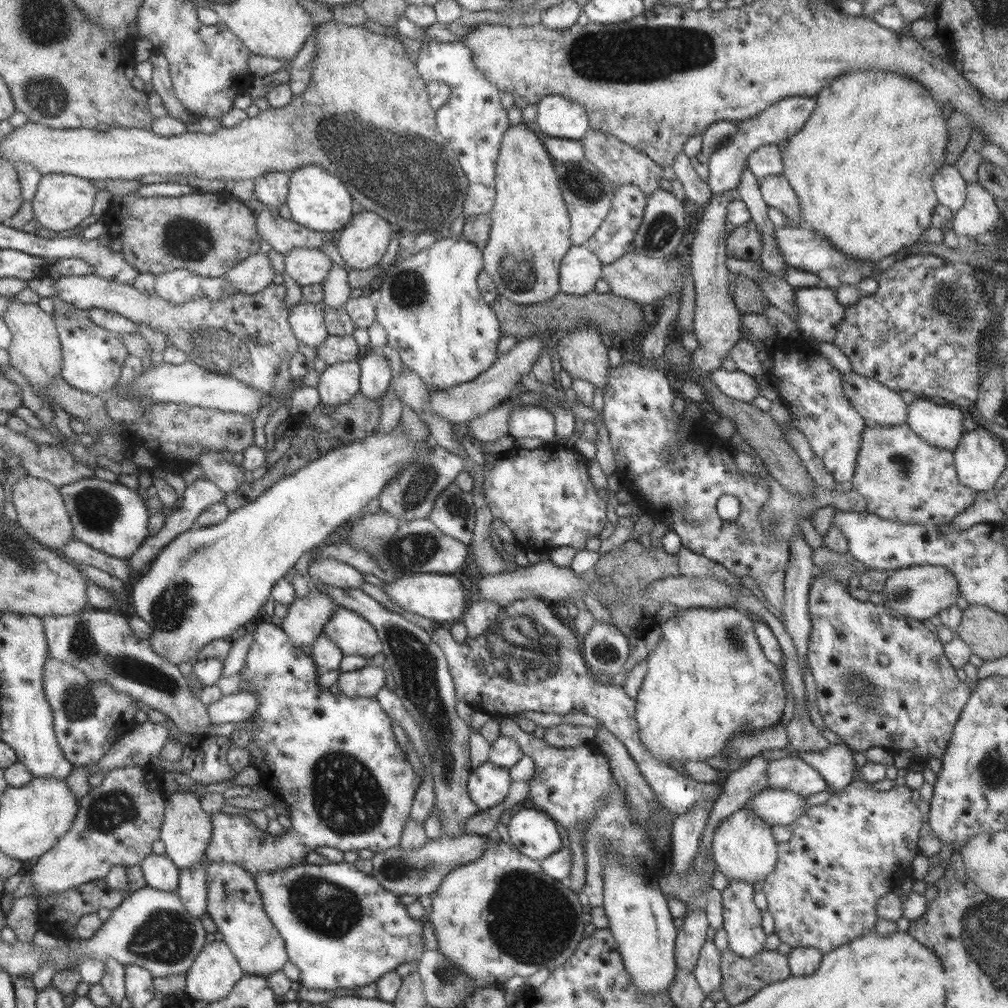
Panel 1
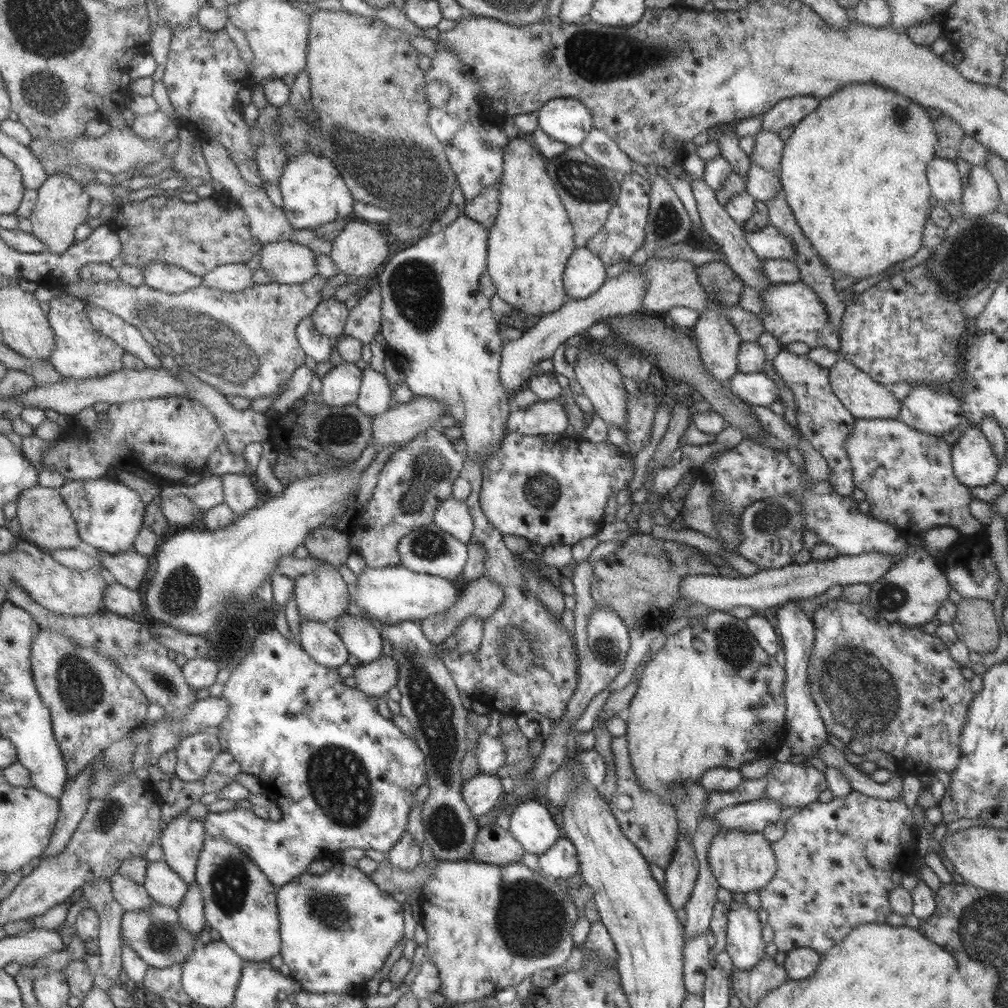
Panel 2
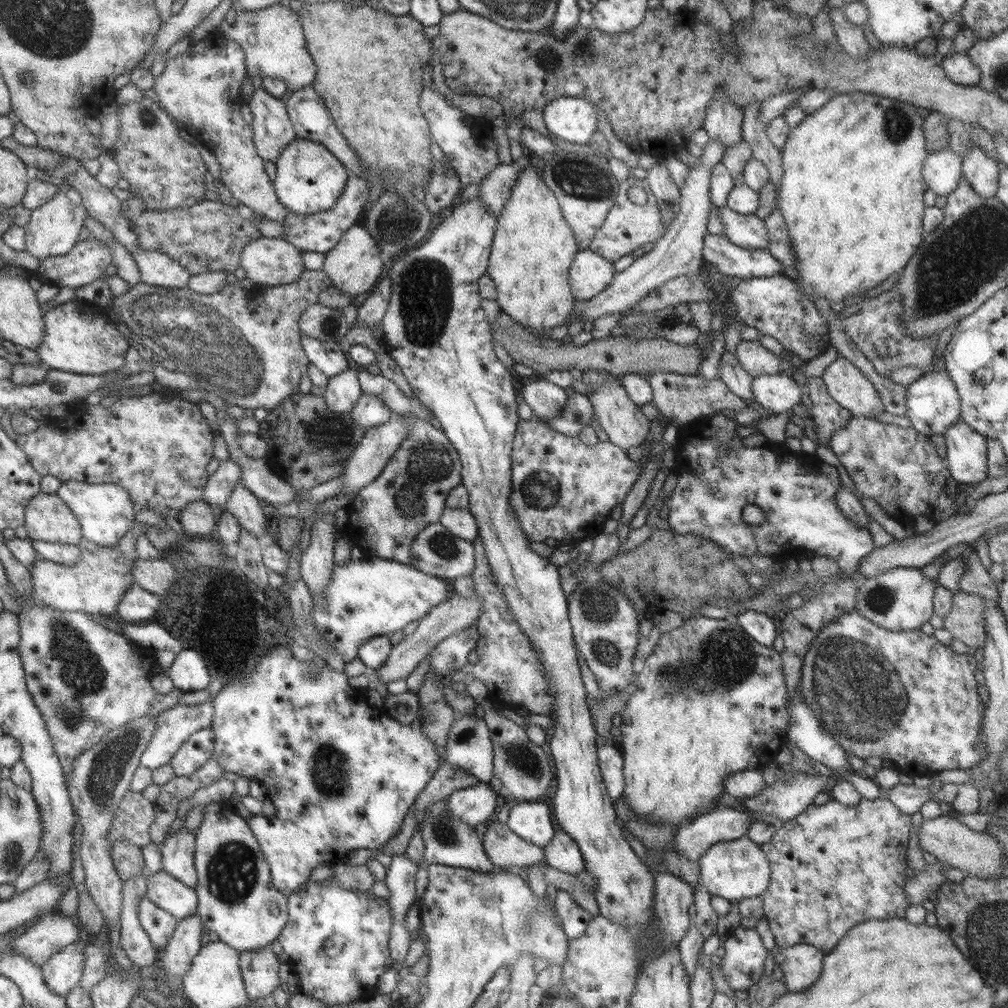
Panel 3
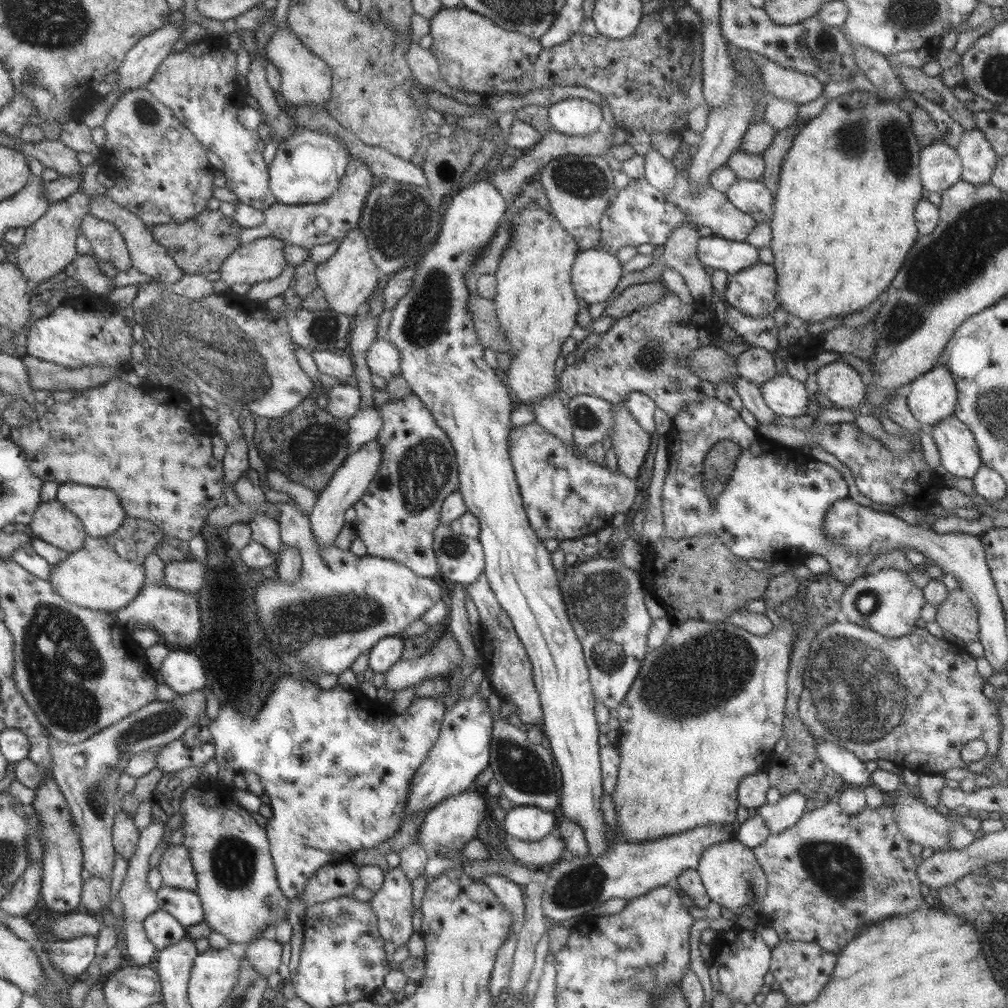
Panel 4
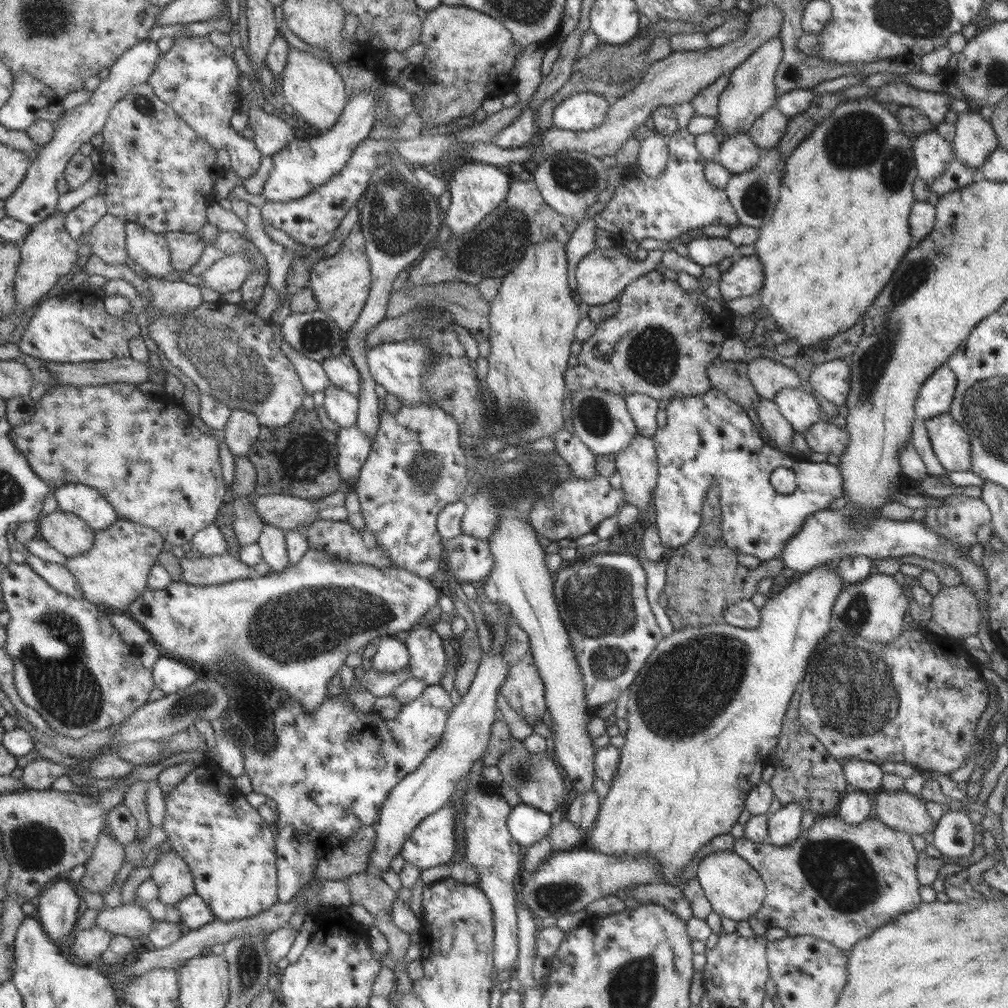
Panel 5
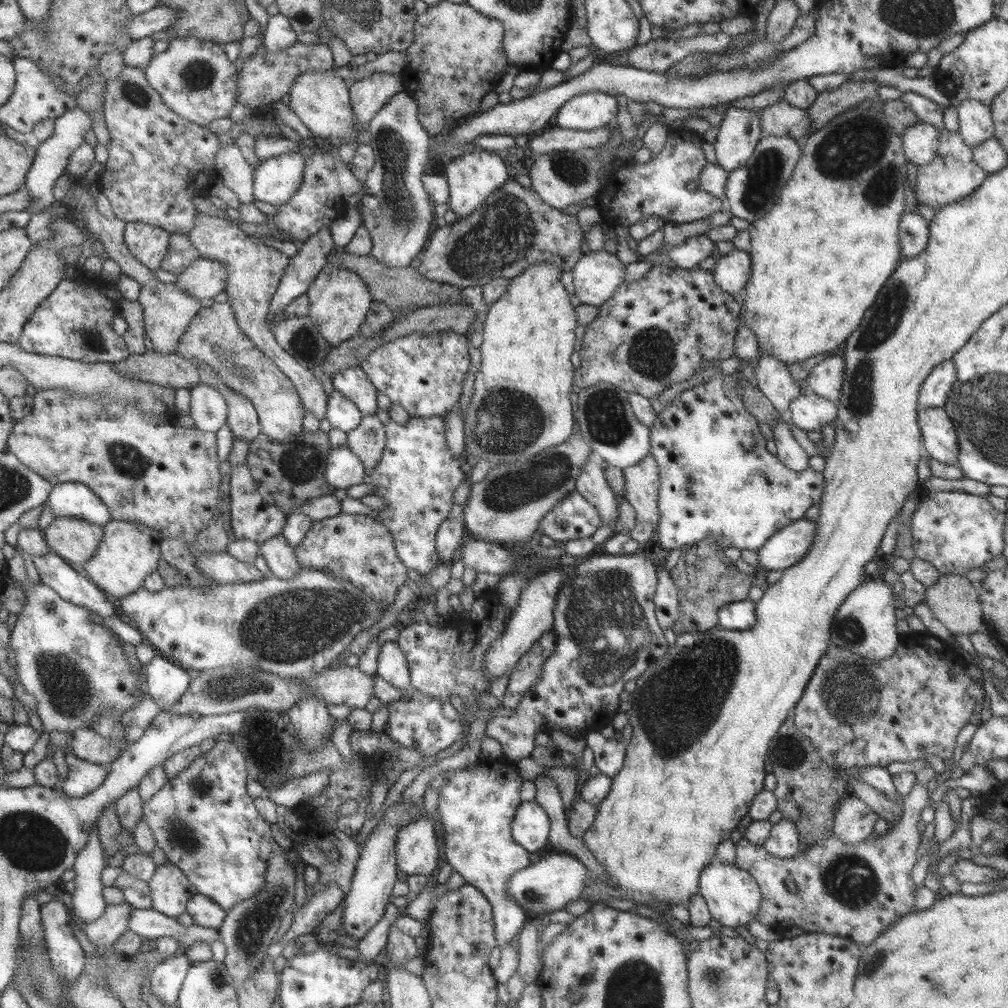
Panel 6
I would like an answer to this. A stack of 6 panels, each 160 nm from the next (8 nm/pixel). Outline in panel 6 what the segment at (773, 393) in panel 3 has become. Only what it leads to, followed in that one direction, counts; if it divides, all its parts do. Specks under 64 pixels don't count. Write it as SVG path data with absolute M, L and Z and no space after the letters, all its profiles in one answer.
M815 393L796 396L788 406L791 422L801 431L821 431L825 424L834 422L837 403L821 398Z

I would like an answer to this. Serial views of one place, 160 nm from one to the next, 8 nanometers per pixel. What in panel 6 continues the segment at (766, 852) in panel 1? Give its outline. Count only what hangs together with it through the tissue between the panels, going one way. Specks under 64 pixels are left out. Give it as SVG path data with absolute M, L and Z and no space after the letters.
M716 861L703 867L698 878L698 894L703 898L713 920L719 922L721 926L734 929L754 920L761 903L758 884L747 871L739 868L735 863L727 864Z

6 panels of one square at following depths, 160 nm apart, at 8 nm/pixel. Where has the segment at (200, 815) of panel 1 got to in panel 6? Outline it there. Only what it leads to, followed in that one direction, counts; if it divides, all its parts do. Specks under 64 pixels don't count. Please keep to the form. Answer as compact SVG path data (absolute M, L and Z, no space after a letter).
M169 861L157 865L147 883L151 892L150 908L171 918L186 912L187 902L196 894L196 888L181 869Z

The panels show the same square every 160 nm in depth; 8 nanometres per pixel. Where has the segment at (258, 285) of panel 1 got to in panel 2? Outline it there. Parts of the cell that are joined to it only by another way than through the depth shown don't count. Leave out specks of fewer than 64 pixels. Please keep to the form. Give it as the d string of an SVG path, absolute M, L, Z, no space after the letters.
M227 263L202 274L201 285L223 292L238 292L251 286L252 270L244 263Z

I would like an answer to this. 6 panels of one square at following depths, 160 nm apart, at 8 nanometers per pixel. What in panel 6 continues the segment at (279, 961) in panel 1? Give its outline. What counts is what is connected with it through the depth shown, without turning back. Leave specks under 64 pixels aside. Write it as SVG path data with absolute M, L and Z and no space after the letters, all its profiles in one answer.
M214 741L214 745L198 756L177 777L173 776L162 784L149 801L142 805L143 822L147 824L156 849L163 850L166 860L185 874L199 895L217 904L227 912L243 900L251 899L262 889L266 879L266 868L273 847L271 828L255 810L253 798L247 796L245 781L247 770L245 758L229 741Z

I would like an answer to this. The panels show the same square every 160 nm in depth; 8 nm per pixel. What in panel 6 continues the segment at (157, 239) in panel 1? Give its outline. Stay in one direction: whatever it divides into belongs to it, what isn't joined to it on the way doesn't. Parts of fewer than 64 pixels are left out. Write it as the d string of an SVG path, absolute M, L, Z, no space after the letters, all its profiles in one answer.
M172 233L168 236L168 249L160 268L177 275L199 257L199 253L191 246L187 235Z

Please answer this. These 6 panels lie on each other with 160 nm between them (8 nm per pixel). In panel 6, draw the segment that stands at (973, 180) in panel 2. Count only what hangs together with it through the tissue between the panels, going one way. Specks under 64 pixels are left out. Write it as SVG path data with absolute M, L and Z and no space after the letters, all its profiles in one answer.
M969 99L957 102L955 115L959 136L970 149L994 136L989 103Z

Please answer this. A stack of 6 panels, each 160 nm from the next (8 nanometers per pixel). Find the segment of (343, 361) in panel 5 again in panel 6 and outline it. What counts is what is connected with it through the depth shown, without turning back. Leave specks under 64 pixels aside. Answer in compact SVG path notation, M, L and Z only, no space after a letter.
M358 366L345 368L337 371L331 378L332 388L346 396L358 408L361 416L373 416L377 410L377 402L375 401L376 388L371 384L371 381L366 377L366 374Z

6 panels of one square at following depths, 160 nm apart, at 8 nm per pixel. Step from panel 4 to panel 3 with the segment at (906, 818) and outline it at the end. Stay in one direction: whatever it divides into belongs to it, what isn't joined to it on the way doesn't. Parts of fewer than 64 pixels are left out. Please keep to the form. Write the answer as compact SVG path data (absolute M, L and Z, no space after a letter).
M939 815L922 820L921 825L917 827L916 836L920 848L932 854L938 862L942 862L948 867L965 870L969 876L983 880L999 877L1001 856L1004 854L1002 844L997 842L997 838L986 834L985 831L969 830L967 826L958 822L954 815L950 817Z

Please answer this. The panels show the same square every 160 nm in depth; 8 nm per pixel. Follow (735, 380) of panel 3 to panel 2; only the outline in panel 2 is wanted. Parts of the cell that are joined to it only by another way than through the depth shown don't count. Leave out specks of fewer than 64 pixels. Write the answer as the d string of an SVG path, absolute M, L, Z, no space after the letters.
M703 310L690 336L705 370L718 381L726 381L737 370L737 354L742 342L721 310Z

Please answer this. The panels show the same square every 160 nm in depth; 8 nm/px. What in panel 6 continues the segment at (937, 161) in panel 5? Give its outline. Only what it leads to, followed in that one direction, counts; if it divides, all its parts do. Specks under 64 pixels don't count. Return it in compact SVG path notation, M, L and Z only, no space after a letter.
M918 121L905 129L902 134L902 149L908 162L917 166L929 164L939 146L940 130L925 122Z

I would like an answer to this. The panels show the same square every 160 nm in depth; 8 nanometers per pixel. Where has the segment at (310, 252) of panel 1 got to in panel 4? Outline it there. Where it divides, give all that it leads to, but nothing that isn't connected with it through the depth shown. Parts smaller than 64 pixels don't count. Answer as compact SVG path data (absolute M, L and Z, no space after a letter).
M273 237L258 238L241 245L222 262L219 280L230 287L275 279L288 264L283 249L284 242Z

